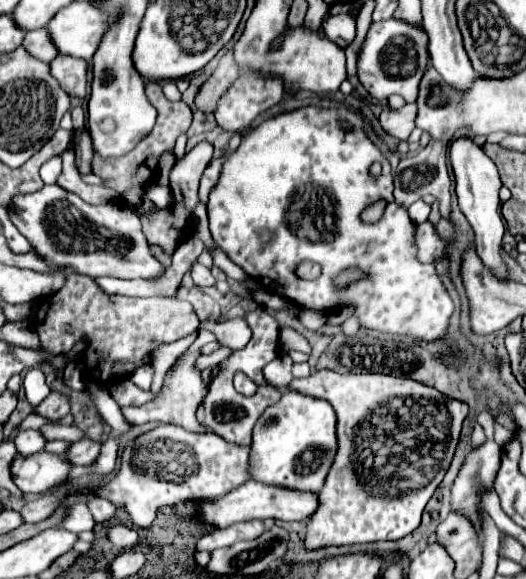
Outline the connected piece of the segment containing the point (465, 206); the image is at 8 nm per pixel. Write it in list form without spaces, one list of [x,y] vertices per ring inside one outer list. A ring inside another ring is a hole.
[[[458,139],[450,145],[450,161],[456,175],[456,195],[460,211],[466,215],[476,233],[476,253],[486,267],[490,267],[498,277],[504,277],[506,265],[502,263],[502,235],[506,229],[498,213],[498,203],[500,203],[498,191],[502,187],[498,169],[492,163],[492,159],[482,151],[482,147],[478,147],[468,139]]]

